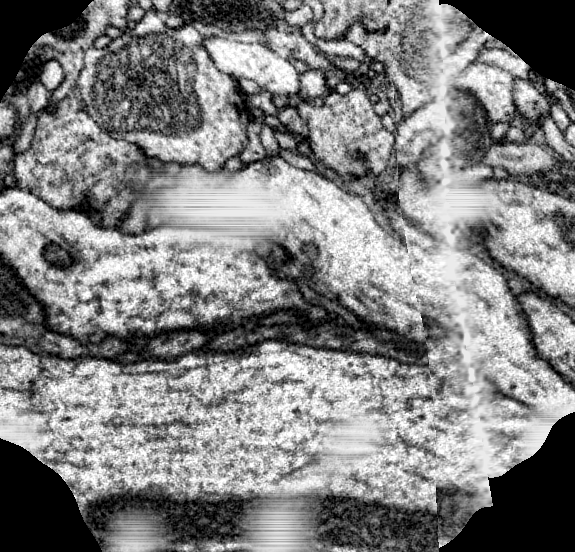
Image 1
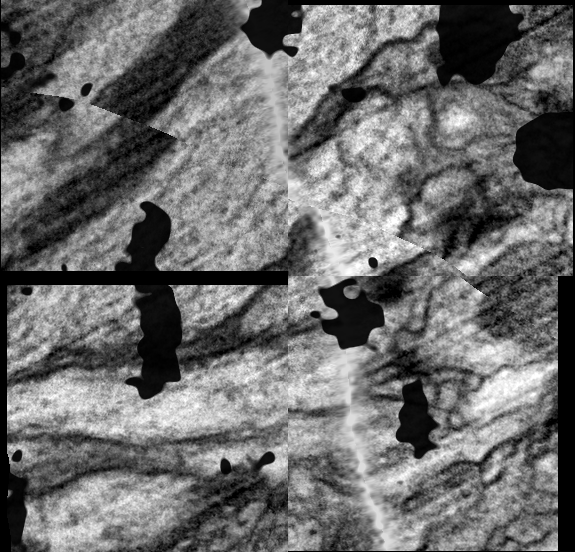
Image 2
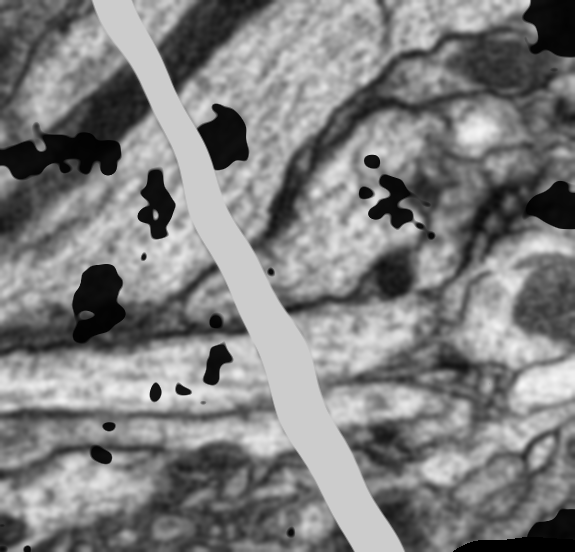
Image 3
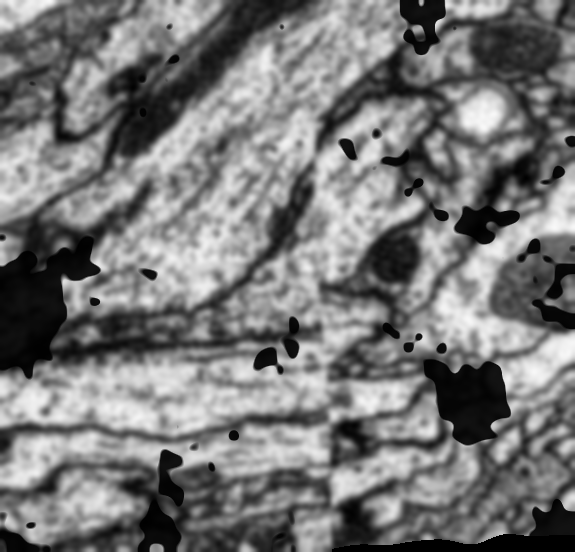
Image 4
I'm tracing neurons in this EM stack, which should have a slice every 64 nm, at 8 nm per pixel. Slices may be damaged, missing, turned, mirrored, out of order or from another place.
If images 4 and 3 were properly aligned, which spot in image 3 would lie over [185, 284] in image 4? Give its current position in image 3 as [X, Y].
[154, 275]

